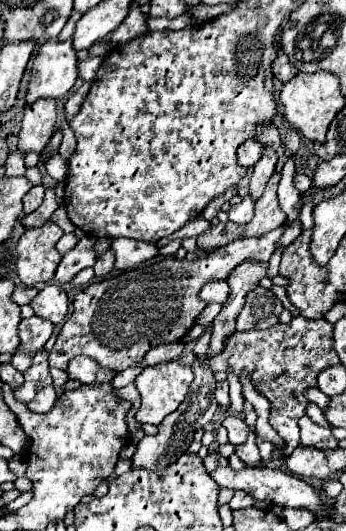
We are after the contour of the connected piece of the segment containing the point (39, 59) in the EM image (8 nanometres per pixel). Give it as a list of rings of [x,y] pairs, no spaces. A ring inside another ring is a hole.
[[[47,40],[33,60],[27,86],[27,104],[41,98],[63,98],[77,80],[77,54],[71,40]]]

